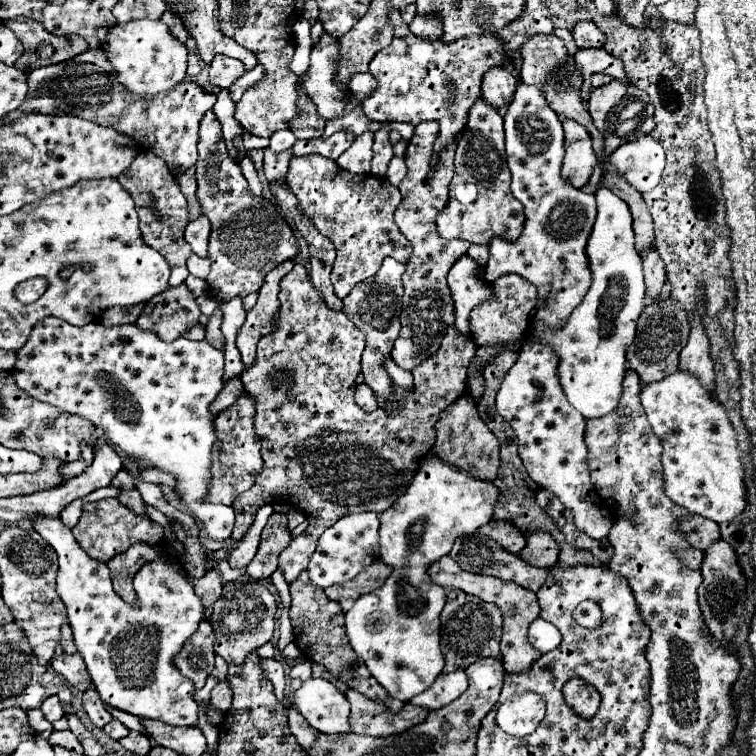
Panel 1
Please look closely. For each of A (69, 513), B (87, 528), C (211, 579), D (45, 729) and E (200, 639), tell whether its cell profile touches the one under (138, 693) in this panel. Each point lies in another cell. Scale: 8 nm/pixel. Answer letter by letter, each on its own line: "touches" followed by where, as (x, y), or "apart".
A: touches (64, 523)
B: touches (83, 549)
C: touches (197, 595)
D: apart
E: touches (177, 653)

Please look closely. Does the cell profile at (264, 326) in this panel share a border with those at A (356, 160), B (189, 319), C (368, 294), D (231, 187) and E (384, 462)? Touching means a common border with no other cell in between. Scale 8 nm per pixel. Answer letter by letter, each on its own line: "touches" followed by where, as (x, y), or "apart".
A: apart
B: apart
C: apart
D: touches (273, 269)
E: touches (276, 316)

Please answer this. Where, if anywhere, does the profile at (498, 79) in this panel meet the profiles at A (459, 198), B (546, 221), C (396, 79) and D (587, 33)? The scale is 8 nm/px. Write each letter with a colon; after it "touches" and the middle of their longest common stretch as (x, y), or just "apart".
A: touches (489, 104)
B: touches (513, 94)
C: touches (485, 74)
D: apart

